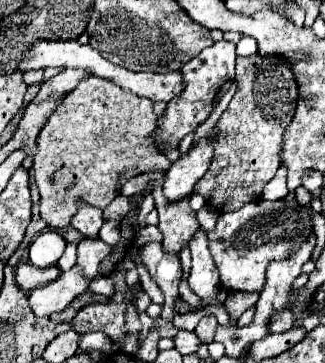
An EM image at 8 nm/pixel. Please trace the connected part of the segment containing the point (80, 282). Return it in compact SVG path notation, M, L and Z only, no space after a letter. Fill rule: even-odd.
M77 266L67 272L61 272L57 280L29 292L29 304L33 314L49 316L53 312L65 310L75 296L83 294L89 288L89 282L91 280L85 278Z

